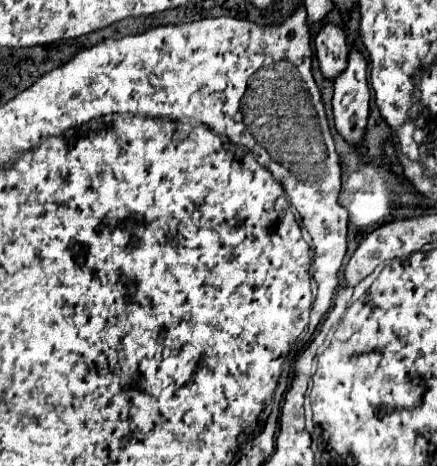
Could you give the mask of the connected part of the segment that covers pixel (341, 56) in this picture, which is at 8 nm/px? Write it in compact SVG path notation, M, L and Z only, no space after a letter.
M333 22L323 24L317 38L315 38L315 48L317 48L321 72L333 80L347 66L349 48L345 42L343 28Z

